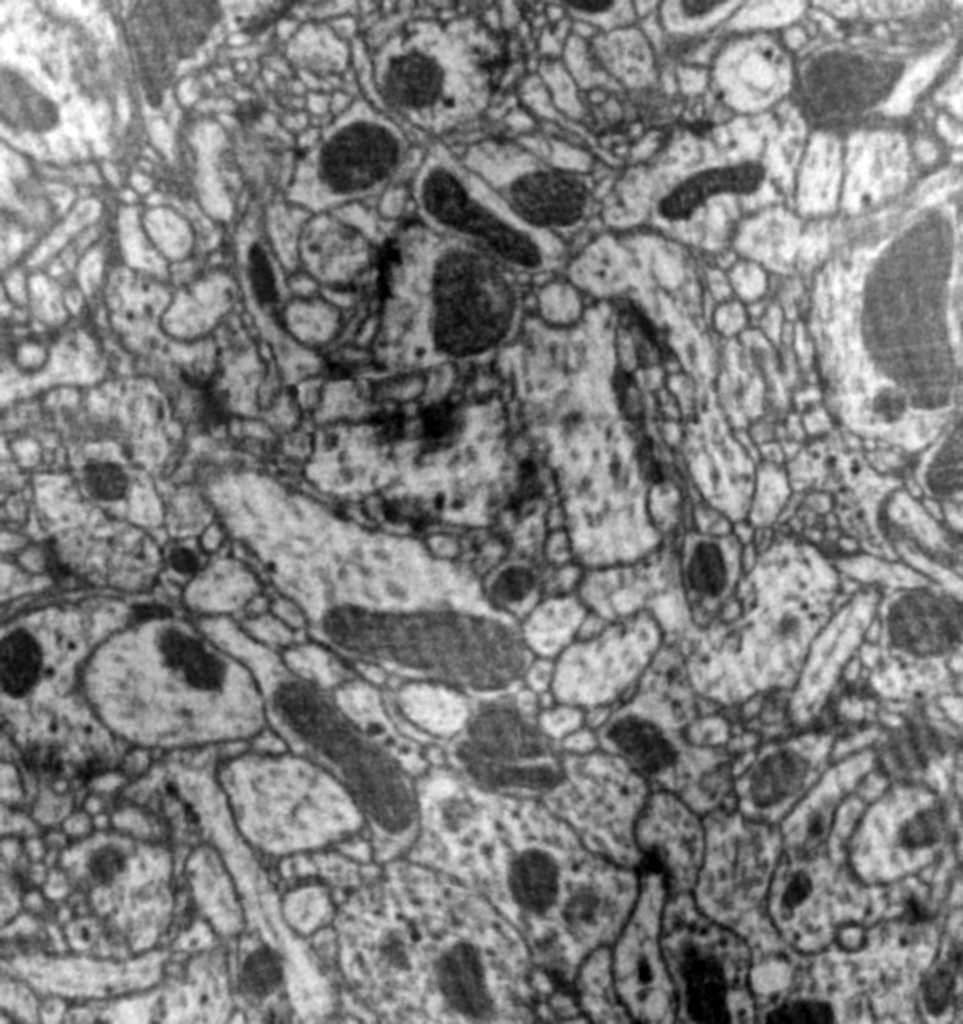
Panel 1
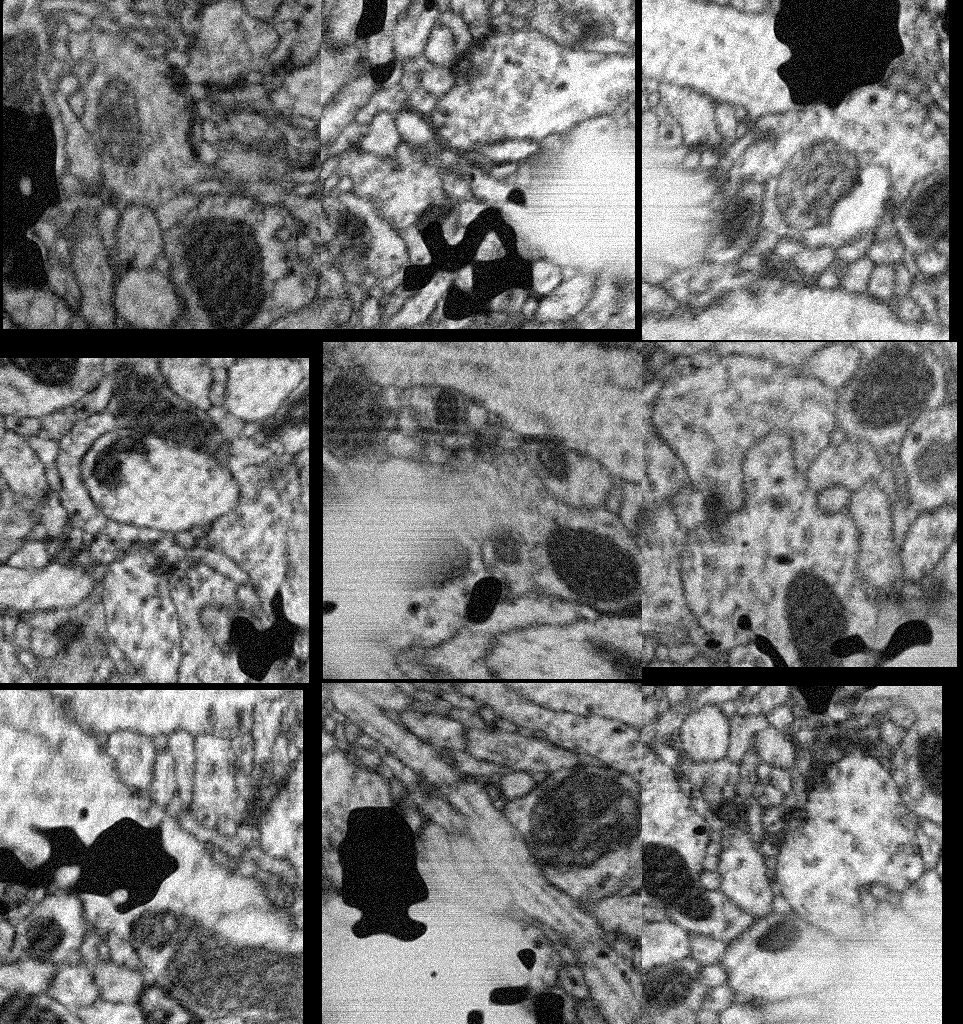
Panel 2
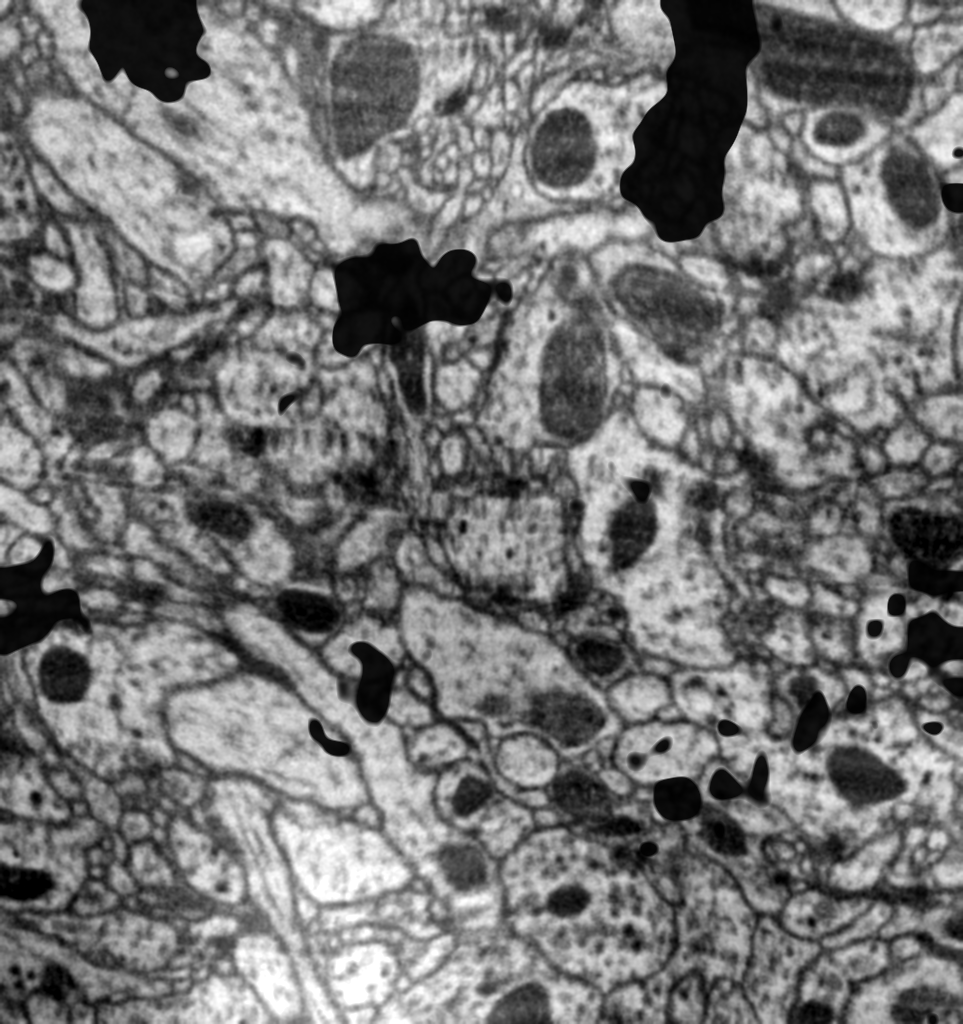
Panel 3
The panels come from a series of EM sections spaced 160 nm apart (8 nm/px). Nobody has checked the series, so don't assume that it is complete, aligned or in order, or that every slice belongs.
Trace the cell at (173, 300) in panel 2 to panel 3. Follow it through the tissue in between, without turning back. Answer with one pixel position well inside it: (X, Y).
(456, 386)

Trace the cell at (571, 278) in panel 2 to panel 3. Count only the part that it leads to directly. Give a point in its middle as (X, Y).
(904, 446)

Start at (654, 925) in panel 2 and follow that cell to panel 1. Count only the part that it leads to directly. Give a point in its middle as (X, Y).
(555, 624)

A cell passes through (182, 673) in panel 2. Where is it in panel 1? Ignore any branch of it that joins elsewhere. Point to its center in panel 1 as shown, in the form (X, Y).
(435, 959)

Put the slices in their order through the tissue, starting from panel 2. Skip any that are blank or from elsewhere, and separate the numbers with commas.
2, 1, 3

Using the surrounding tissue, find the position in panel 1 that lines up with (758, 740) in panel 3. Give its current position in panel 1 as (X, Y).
(679, 630)

